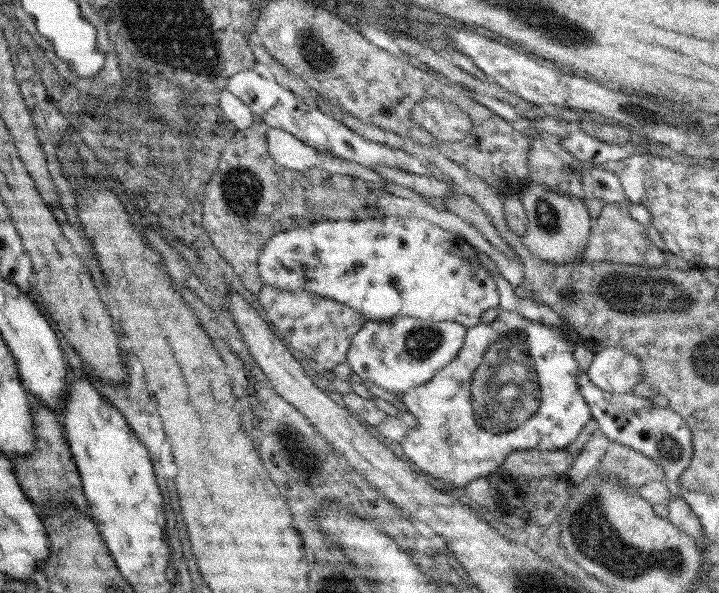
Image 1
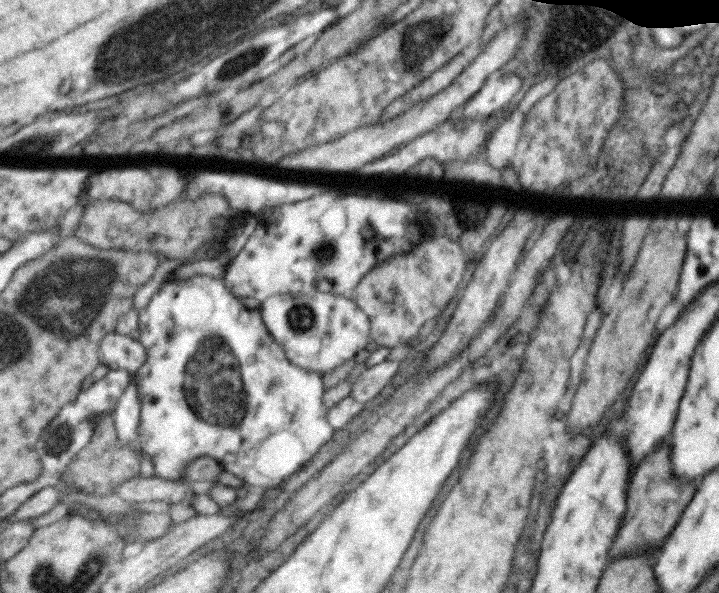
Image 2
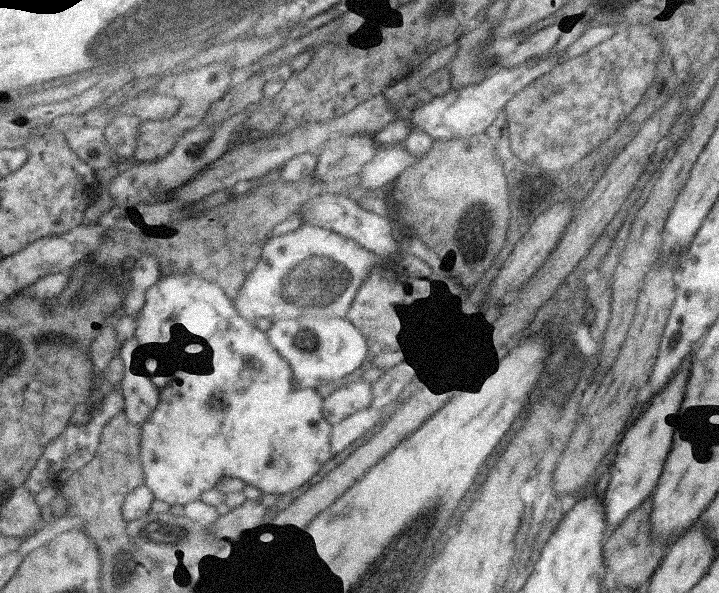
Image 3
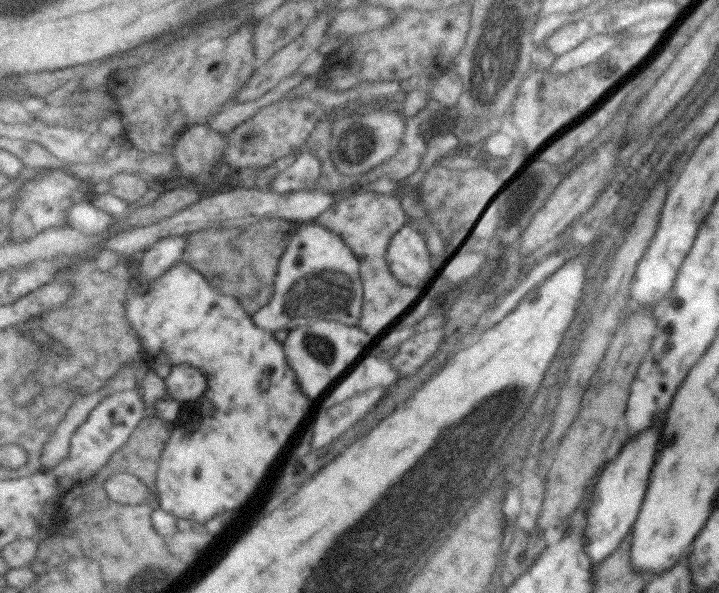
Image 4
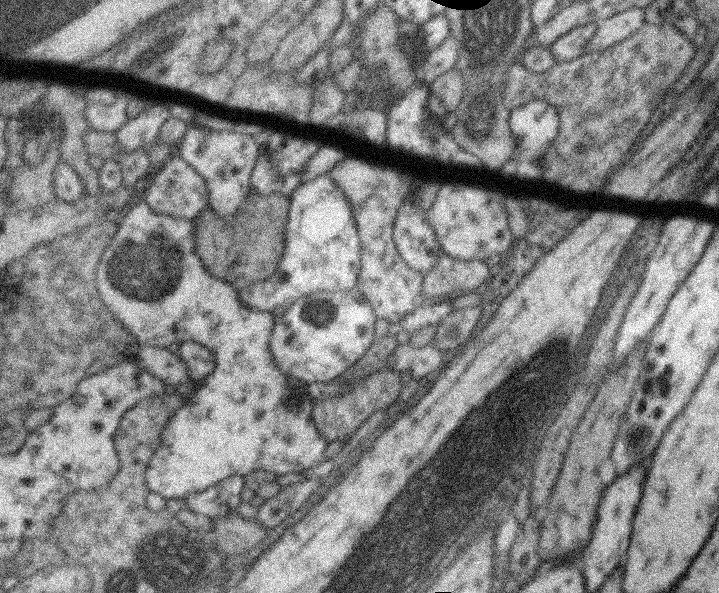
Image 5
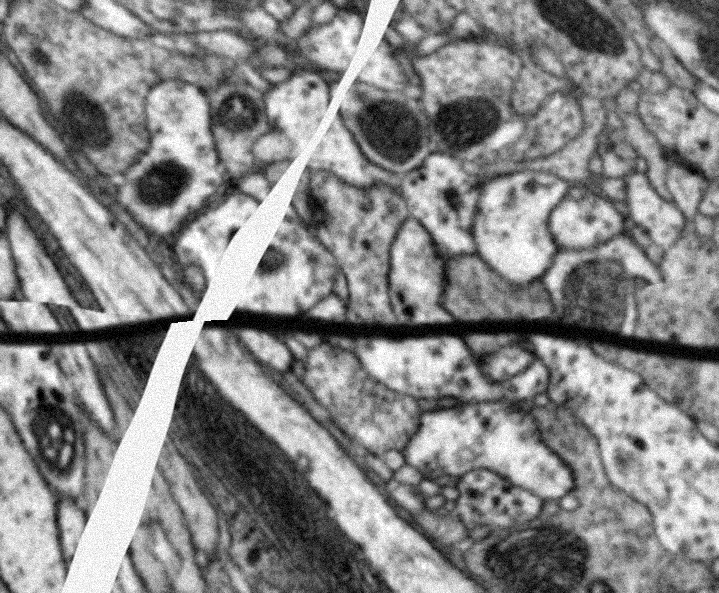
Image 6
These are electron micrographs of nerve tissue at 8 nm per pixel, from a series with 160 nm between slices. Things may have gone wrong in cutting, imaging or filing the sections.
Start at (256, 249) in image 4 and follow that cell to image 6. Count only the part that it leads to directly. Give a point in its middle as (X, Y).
(473, 290)

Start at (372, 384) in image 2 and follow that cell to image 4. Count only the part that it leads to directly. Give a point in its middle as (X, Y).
(418, 348)

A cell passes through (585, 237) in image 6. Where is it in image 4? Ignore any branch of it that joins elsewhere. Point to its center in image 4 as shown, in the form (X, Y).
(164, 256)

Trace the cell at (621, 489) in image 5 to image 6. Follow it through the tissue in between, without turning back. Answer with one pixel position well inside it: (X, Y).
(123, 590)

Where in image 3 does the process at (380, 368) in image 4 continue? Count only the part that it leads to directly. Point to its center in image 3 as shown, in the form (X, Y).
(339, 405)

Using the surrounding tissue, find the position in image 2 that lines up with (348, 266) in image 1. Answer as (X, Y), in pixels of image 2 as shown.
(371, 238)

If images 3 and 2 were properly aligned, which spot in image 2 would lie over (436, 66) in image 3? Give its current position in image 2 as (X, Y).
(435, 85)

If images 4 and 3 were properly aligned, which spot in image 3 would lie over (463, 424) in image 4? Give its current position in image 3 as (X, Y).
(476, 436)

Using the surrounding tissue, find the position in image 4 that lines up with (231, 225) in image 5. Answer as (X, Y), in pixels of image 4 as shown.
(239, 255)

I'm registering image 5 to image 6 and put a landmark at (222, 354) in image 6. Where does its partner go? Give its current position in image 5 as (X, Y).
(496, 351)

